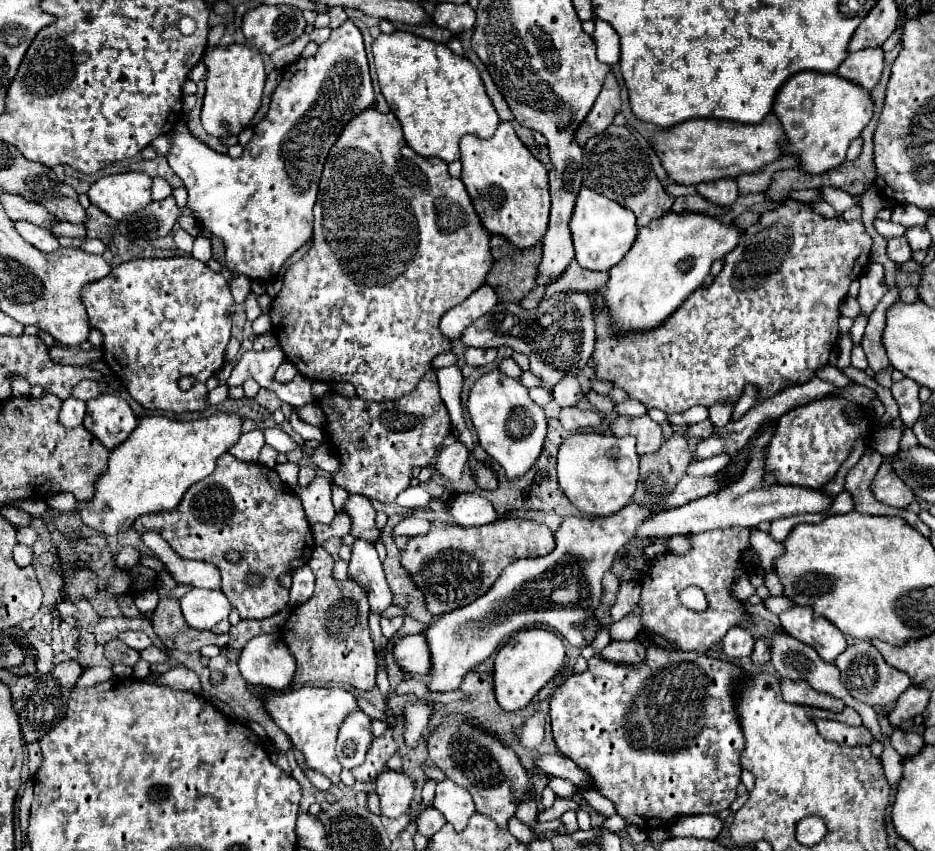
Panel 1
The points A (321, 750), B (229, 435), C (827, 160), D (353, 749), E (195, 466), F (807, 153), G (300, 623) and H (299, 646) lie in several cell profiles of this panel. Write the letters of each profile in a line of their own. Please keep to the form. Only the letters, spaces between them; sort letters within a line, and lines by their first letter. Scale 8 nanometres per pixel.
A
B E
C F
D
G H

